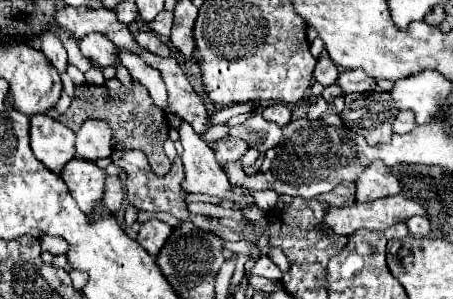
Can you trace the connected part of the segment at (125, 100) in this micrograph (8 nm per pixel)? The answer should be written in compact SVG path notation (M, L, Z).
M133 78L133 90L131 92L117 92L113 96L105 96L105 104L91 104L89 98L77 98L75 96L65 114L57 112L55 106L47 114L51 118L63 122L65 126L69 126L73 132L77 132L87 118L105 120L105 122L109 122L109 126L113 130L113 150L133 150L133 148L143 150L157 176L163 176L171 170L171 160L163 152L163 142L167 140L167 130L169 130L165 112L153 104L147 90L143 90L143 86L139 86L139 82L135 82L135 78Z

